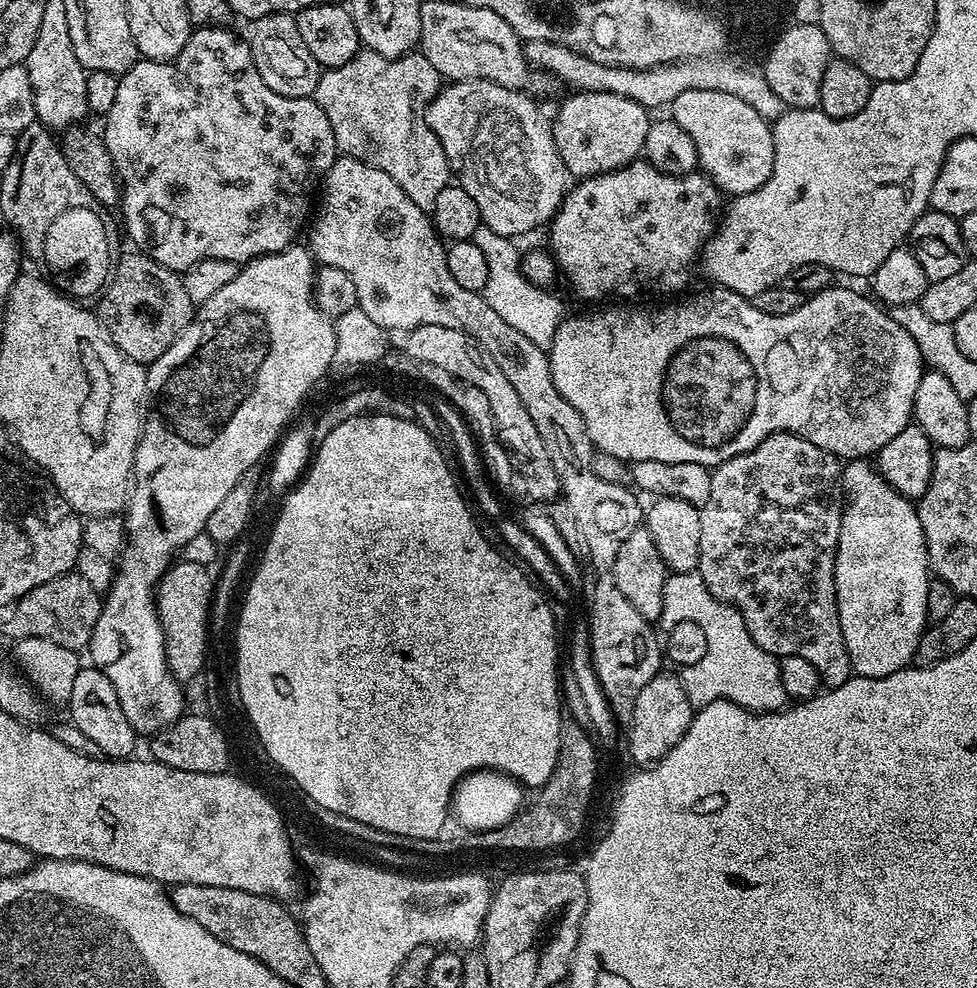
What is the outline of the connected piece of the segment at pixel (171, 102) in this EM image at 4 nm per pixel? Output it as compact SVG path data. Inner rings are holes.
M200 26L192 33L192 37L186 42L186 46L180 51L173 60L169 60L167 64L158 62L157 60L137 59L136 64L130 71L123 73L118 79L118 94L114 97L114 106L110 106L108 115L103 117L104 136L102 135L102 147L110 154L110 158L116 167L116 178L120 185L120 198L118 208L124 211L124 224L128 227L128 236L133 240L135 247L146 253L152 260L157 260L162 266L167 268L175 268L183 270L194 266L200 260L209 260L210 258L218 258L219 260L235 260L237 262L247 262L256 259L257 256L269 256L271 252L281 252L283 248L289 247L293 243L292 240L296 236L296 231L305 224L309 219L310 213L314 208L314 196L312 200L312 191L317 191L318 185L323 181L324 175L330 170L330 166L335 162L338 155L336 147L336 139L334 138L334 130L330 130L330 118L326 118L326 114L322 114L322 106L318 106L315 99L303 96L302 98L290 98L289 96L279 96L274 94L274 90L270 90L270 86L266 86L266 82L262 82L262 74L258 74L258 70L252 61L252 45L247 39L239 40L234 33L228 32L224 26Z

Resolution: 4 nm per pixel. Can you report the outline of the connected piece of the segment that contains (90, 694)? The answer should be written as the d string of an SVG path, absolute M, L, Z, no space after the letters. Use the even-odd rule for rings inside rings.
M91 666L81 667L74 680L73 692L66 703L70 721L82 733L94 742L97 753L109 760L127 760L136 748L138 733L126 722L126 714L122 714L122 702L118 702L118 694L114 694L114 686L110 686L110 678Z

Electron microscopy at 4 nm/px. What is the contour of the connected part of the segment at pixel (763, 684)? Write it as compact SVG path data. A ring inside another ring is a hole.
M699 571L669 575L666 584L669 589L697 588L697 592L685 594L683 615L702 626L702 634L706 634L706 655L702 662L694 662L694 666L679 669L678 672L692 705L703 706L715 700L729 700L743 708L771 709L776 695L779 697L782 692L780 662L777 657L762 650L754 638L750 638L750 630L746 630L746 622L739 610L733 604L723 604L709 592L700 590L704 583Z

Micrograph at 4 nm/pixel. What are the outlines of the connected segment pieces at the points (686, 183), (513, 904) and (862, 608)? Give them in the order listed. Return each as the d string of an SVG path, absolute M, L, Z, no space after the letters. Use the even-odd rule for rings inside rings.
M637 158L624 168L619 168L613 172L607 172L601 176L589 176L573 183L564 194L564 201L560 204L559 210L550 221L547 229L548 240L552 243L550 255L555 267L564 271L564 276L568 279L568 284L584 300L600 300L603 296L612 296L615 292L620 292L623 288L632 288L635 284L641 284L644 288L665 288L668 292L676 292L688 280L688 267L692 264L692 259L701 255L704 241L712 235L714 231L714 220L712 224L712 207L722 199L721 193L715 184L699 170L688 172L685 176L681 174L669 174L659 172L654 165L649 164L647 159Z
M552 868L549 872L512 872L500 888L493 891L492 901L488 907L488 913L484 919L484 930L478 948L482 953L486 964L492 964L492 968L500 968L512 952L520 952L528 940L532 940L532 932L536 932L536 924L552 912L552 908L560 908L564 900L572 900L576 892L580 892L580 881L583 875L576 872L559 872Z
M852 458L843 465L842 492L846 499L842 504L840 533L838 534L836 561L834 562L834 590L836 591L838 618L842 626L842 638L846 642L846 650L850 654L853 673L858 676L865 676L866 678L882 678L886 674L894 674L898 670L907 668L913 663L916 651L918 650L918 642L920 637L924 635L926 625L929 623L929 618L926 614L926 590L928 589L930 579L930 569L928 566L926 538L922 534L922 522L916 513L916 504L896 488L889 486L888 481L880 475L879 471L867 459Z

